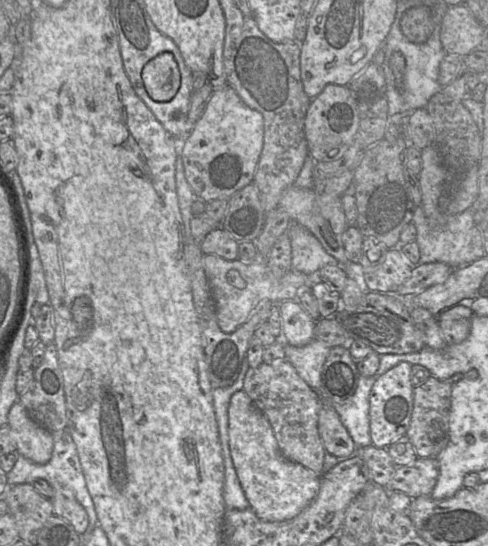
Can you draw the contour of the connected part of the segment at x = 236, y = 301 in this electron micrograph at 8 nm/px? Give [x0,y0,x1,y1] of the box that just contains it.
[203,254,321,333]

